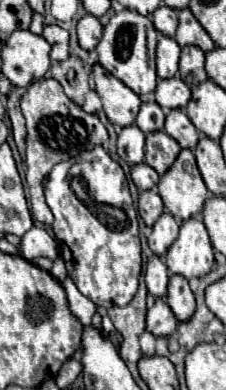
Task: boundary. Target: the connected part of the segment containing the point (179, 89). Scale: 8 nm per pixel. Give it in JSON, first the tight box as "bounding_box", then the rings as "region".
{"bounding_box":[156,76,190,108],"region":[[[180,76],[160,78],[156,86],[156,102],[162,108],[184,108],[190,100],[190,88]]]}

